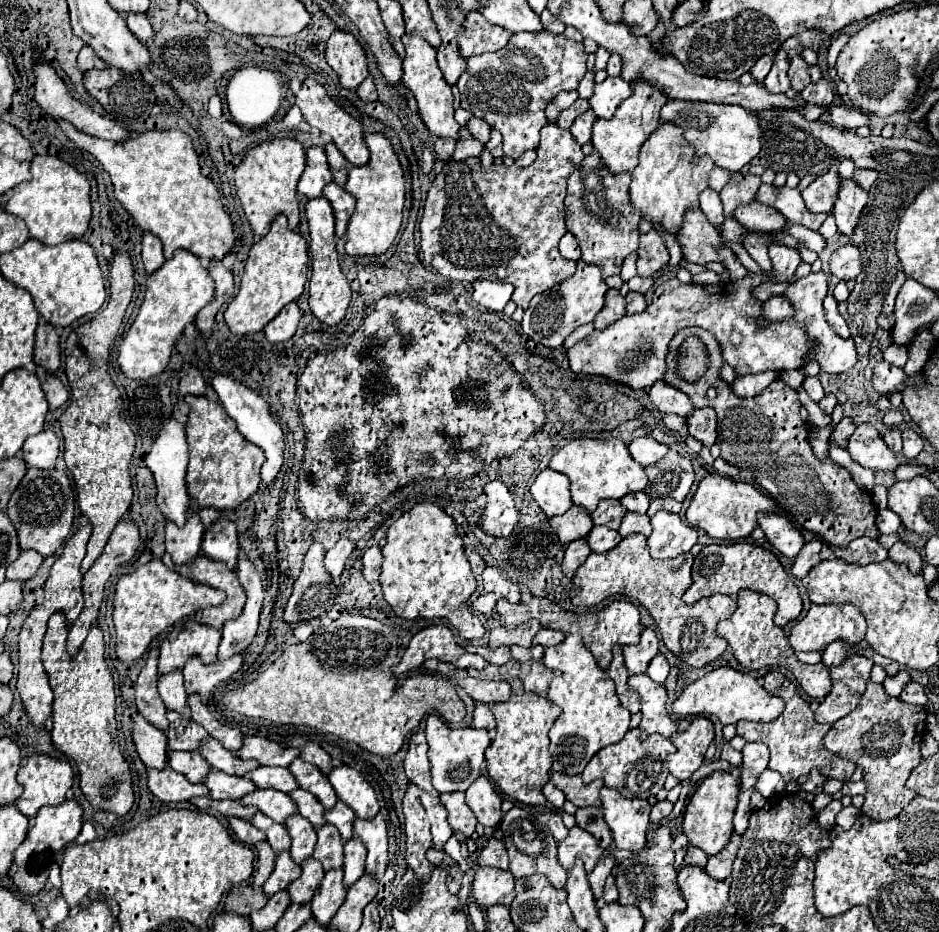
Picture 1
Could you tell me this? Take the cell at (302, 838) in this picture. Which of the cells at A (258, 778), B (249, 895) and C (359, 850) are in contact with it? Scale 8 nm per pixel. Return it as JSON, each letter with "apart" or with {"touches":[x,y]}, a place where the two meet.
{"A":"apart","B":"apart","C":"apart"}

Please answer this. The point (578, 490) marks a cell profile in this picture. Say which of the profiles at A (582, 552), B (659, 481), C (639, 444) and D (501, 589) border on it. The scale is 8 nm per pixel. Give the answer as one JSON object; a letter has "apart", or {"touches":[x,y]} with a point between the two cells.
{"A":"apart","B":{"touches":[647,478]},"C":{"touches":[633,458]},"D":"apart"}

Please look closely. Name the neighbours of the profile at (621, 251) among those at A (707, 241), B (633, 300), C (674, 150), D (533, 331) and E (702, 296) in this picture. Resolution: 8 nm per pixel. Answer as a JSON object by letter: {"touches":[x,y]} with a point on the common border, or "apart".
{"A":"apart","B":"apart","C":{"touches":[630,199]},"D":{"touches":[595,265]},"E":"apart"}

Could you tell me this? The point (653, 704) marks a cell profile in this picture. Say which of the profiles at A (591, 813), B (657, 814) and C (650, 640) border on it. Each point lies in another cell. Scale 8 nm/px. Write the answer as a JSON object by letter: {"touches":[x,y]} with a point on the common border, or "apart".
{"A":"apart","B":"apart","C":{"touches":[637,674]}}

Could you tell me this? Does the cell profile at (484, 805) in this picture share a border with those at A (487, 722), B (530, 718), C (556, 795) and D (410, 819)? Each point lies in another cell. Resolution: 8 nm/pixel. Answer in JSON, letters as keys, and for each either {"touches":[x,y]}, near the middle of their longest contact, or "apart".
{"A":"apart","B":{"touches":[490,780]},"C":"apart","D":"apart"}

